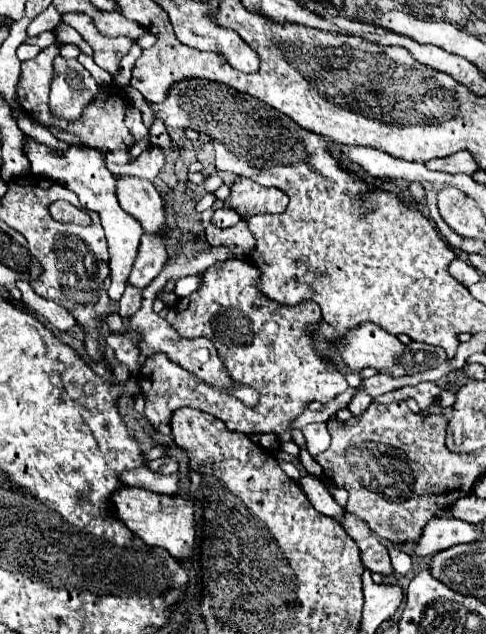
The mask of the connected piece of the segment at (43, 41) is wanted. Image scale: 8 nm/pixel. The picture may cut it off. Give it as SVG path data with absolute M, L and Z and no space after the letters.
M46 31L46 33L40 33L38 37L30 39L28 43L30 43L30 45L38 45L40 49L44 49L44 47L48 47L48 45L54 45L54 43L56 43L56 35L54 35L52 31Z

